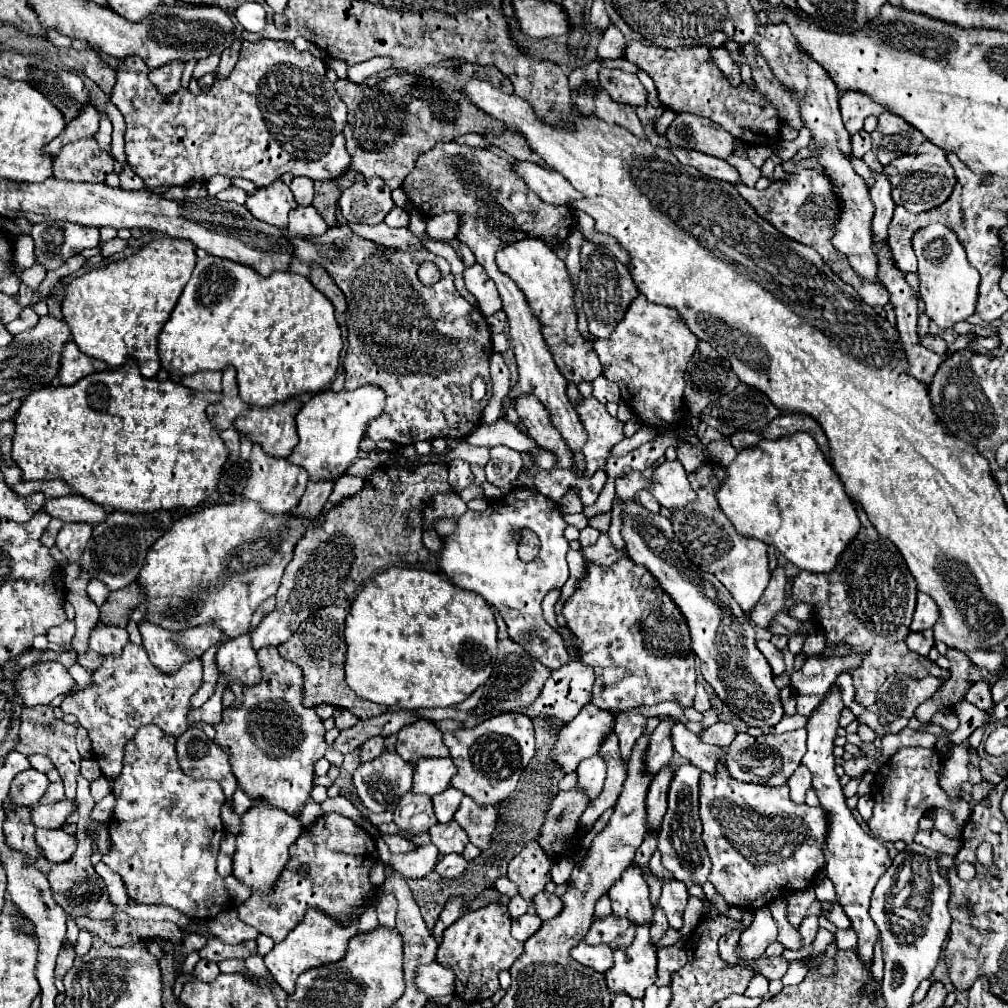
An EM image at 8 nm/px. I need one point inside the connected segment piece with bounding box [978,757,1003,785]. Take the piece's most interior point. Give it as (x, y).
(989, 773)

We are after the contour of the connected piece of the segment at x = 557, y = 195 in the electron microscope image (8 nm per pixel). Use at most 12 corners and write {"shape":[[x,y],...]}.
{"shape":[[515,161],[529,189],[549,205],[581,199],[557,171]]}

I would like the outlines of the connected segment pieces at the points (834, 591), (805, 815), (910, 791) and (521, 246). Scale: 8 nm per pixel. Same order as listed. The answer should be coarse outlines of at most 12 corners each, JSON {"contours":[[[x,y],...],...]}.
{"contours":[[[859,503],[837,567],[799,571],[791,599],[813,607],[821,655],[843,643],[855,701],[889,675],[949,671],[909,651],[915,579]],[[701,773],[709,881],[729,905],[811,887],[829,833],[789,785]],[[901,747],[875,777],[869,829],[913,843],[919,819],[971,809],[939,787],[937,749]],[[543,239],[497,251],[569,383],[603,373],[577,331],[565,263]]]}

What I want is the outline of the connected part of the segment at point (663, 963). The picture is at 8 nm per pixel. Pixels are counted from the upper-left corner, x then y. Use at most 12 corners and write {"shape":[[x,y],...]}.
{"shape":[[681,947],[657,951],[657,981],[669,979],[687,963]]}

